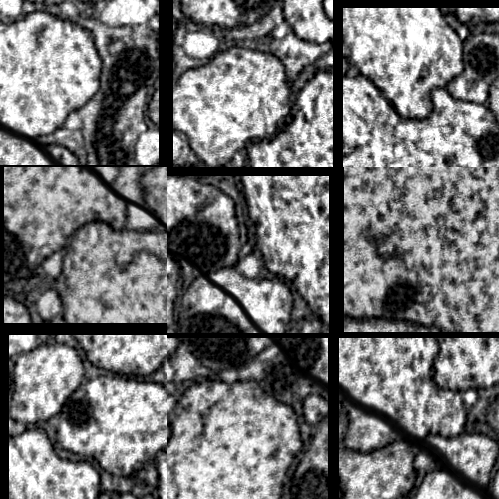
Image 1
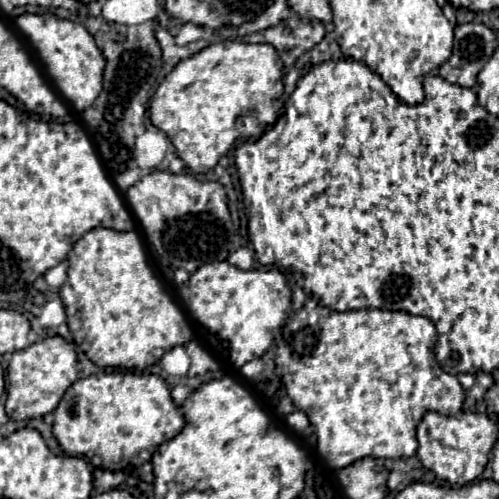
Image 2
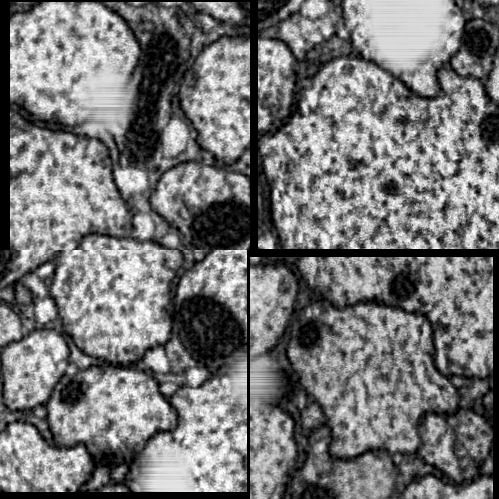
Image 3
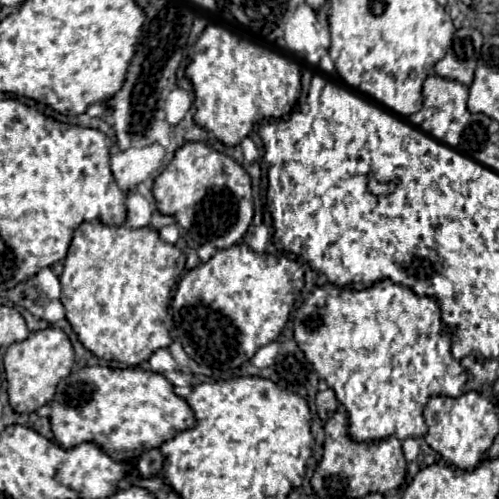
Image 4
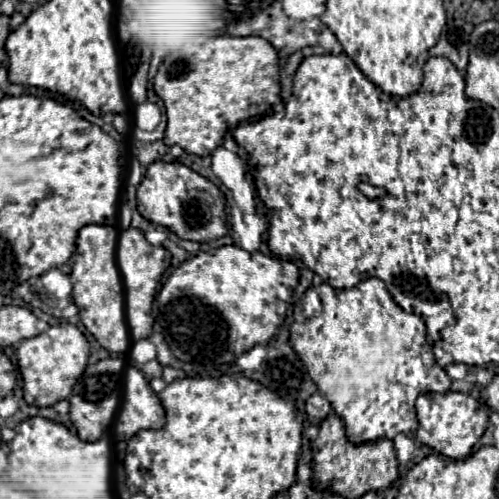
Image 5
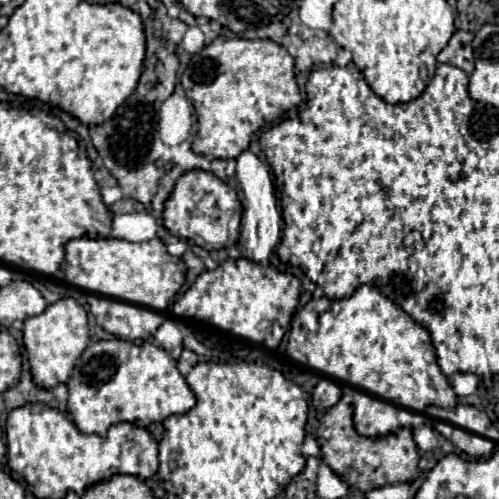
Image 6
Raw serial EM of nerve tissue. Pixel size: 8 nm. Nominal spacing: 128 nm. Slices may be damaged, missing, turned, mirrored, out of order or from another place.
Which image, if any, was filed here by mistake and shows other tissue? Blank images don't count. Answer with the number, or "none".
none

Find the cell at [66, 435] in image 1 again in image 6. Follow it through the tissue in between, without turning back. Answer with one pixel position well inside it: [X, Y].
[112, 382]

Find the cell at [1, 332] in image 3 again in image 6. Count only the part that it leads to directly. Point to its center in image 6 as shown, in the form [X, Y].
[19, 301]

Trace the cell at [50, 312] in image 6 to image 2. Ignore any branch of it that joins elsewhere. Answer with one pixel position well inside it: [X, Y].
[38, 376]

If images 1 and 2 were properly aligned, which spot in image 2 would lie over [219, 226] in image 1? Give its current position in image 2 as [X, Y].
[210, 223]

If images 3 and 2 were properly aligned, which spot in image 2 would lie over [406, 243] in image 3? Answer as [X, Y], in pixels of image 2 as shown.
[390, 249]

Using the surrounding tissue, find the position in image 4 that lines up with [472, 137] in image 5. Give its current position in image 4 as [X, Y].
[468, 144]

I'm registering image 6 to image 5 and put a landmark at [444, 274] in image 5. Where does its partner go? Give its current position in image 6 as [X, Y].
[446, 272]

